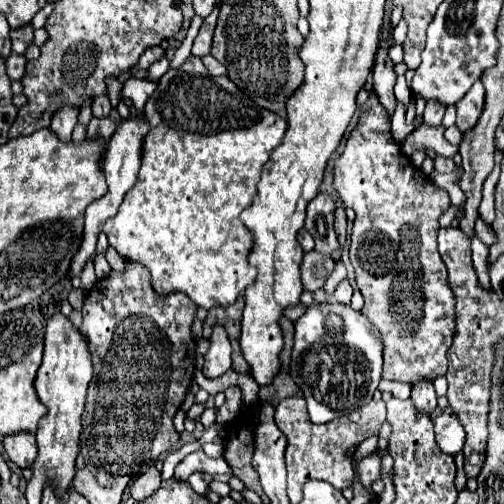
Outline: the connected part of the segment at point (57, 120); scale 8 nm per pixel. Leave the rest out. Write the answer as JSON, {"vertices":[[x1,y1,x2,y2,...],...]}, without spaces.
{"vertices":[[63,107,63,109,59,109,55,115,53,115,53,119,51,119,51,131,57,135,57,139,59,141,69,141,71,139,71,131,73,131,73,127,75,127,75,123,77,123,77,109,73,109,73,107]]}

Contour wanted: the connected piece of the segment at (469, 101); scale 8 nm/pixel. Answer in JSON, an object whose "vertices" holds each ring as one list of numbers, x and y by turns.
{"vertices":[[477,81,459,101,457,101,457,127,461,131,473,129,475,121,479,121,479,115,485,105,485,89,481,81]]}

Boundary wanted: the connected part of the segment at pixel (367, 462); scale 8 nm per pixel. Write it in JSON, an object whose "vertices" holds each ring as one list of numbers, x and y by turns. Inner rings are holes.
{"vertices":[[375,453,359,461,359,477,365,487,369,487,375,479,379,479,379,473,381,473,381,459]]}

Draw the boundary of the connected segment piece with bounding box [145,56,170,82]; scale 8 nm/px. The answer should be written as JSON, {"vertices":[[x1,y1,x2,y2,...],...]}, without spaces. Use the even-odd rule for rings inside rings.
{"vertices":[[166,56,163,57,163,59,160,59,151,65,151,67,148,69,148,75,145,79,151,82,157,82,160,77,168,70,169,65,169,59]]}

